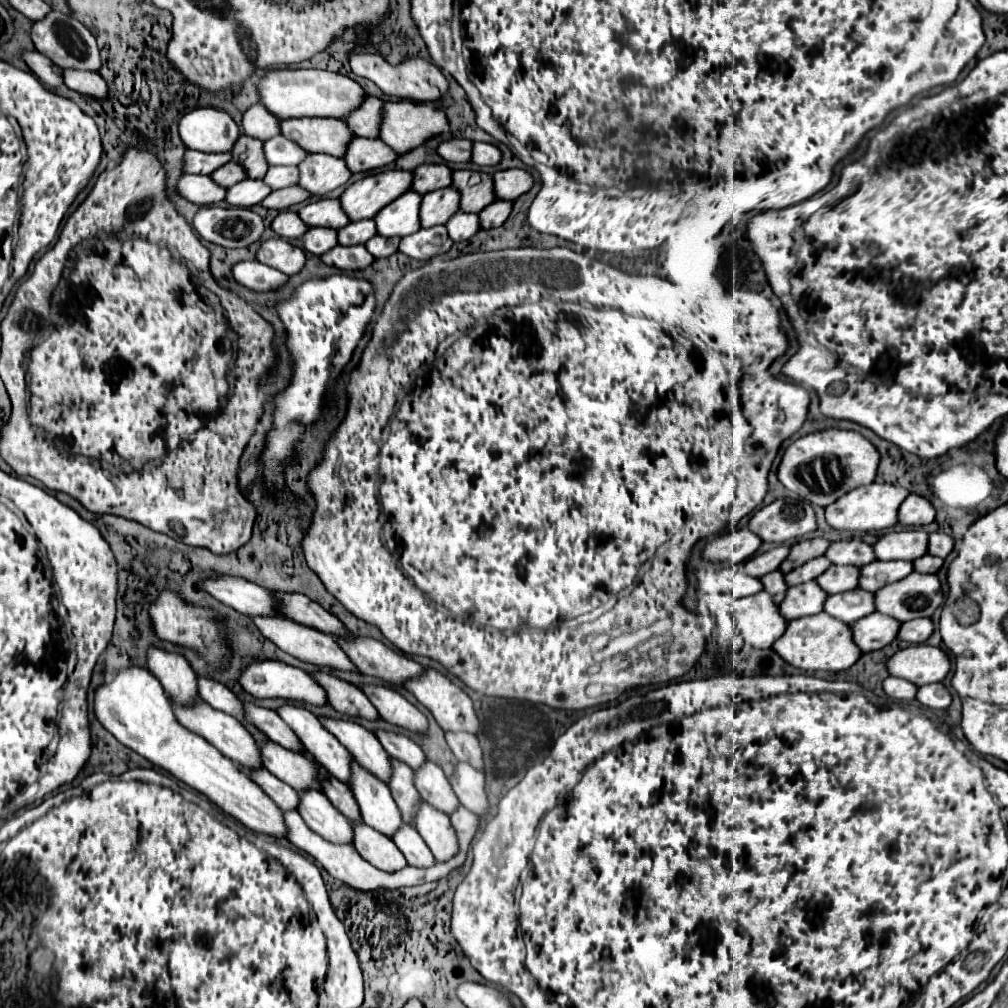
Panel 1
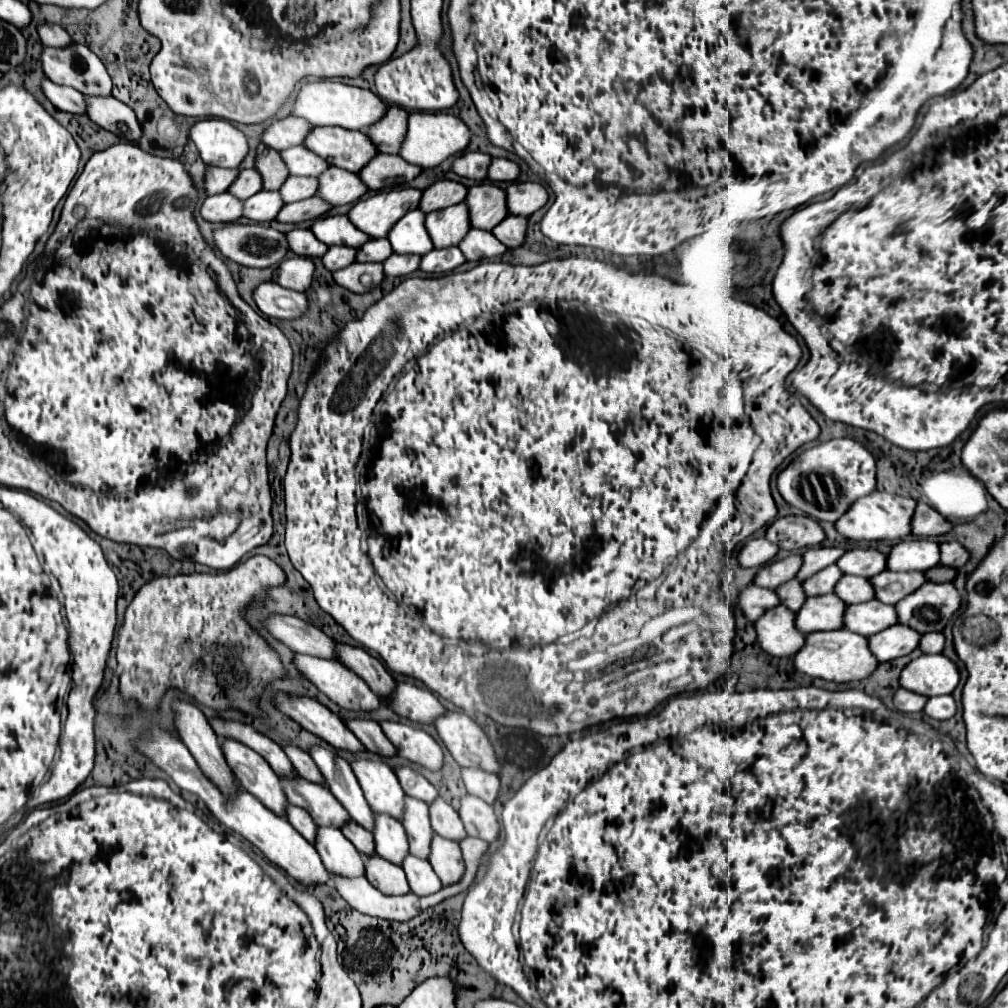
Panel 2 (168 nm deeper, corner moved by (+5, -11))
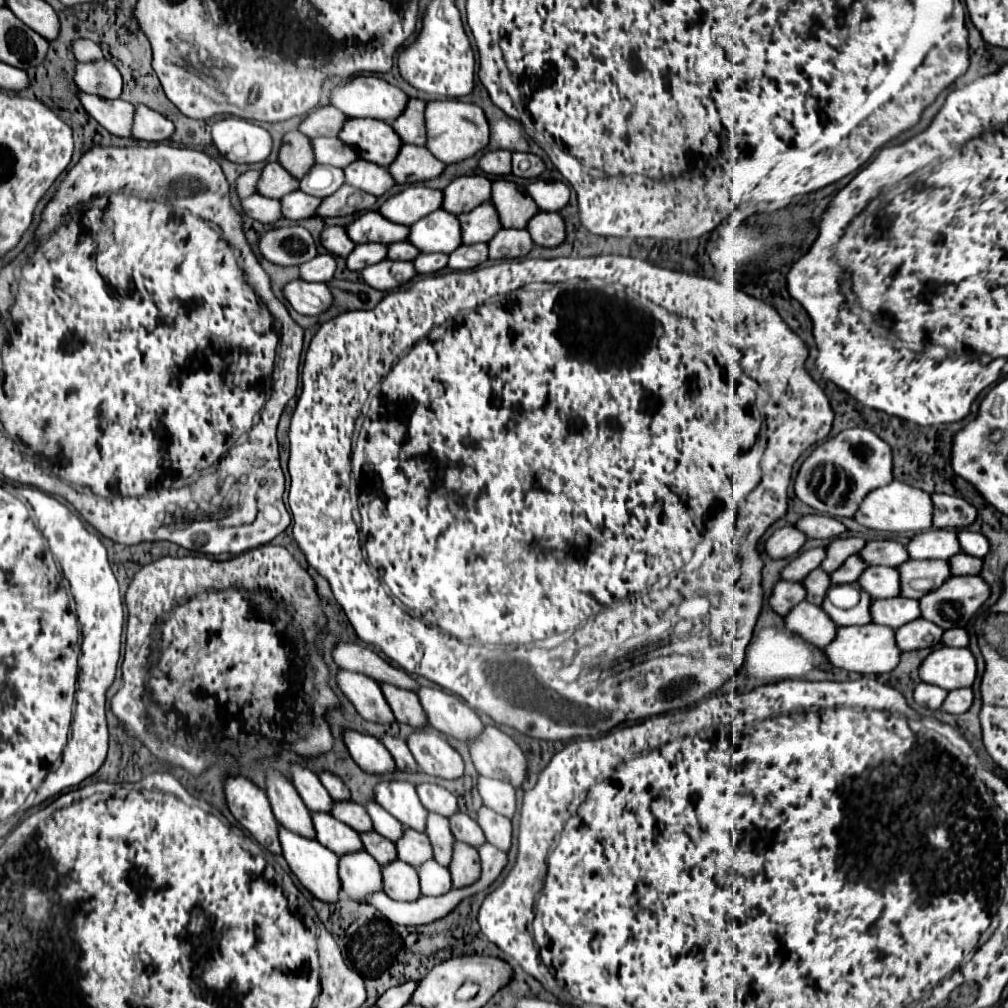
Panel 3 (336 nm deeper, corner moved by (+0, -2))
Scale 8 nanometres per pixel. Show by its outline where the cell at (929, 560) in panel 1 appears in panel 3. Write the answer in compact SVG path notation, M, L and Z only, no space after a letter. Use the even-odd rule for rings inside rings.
M965 552L957 554L955 558L949 560L951 564L951 572L955 576L967 576L967 574L979 574L981 568L983 568L983 560L981 558L975 558L975 556L969 556Z

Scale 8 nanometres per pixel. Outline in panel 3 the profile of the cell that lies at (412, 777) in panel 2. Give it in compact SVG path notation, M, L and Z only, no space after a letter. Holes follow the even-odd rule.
M419 784L417 786L417 794L421 798L421 804L435 814L441 814L445 818L451 818L451 814L457 814L457 798L447 792L445 788L437 786L437 784Z

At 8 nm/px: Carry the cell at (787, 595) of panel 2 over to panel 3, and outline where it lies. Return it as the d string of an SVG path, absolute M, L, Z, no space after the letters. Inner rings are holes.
M819 568L819 570L813 570L813 572L803 580L803 586L807 588L807 600L809 600L811 604L819 604L819 606L821 606L821 602L823 602L827 590L829 590L829 586L831 586L831 578L829 578L829 574L827 574L825 570Z

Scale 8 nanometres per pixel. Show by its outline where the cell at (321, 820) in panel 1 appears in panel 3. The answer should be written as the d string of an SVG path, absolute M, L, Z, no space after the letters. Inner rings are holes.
M365 850L341 856L339 876L345 896L355 902L367 902L367 898L375 894L375 890L383 890L381 866Z

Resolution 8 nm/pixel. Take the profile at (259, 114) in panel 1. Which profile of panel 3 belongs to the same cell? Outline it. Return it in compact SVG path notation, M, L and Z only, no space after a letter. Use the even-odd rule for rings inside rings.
M323 106L317 112L311 112L299 126L299 132L307 134L309 138L315 136L337 136L343 128L347 116L335 106Z

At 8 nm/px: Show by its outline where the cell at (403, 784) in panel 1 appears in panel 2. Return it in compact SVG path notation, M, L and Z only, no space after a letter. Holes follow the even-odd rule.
M406 795L402 825L404 825L404 831L408 835L410 853L420 857L420 859L426 859L430 853L430 839L434 833L430 823L428 823L428 805L422 803L420 799Z

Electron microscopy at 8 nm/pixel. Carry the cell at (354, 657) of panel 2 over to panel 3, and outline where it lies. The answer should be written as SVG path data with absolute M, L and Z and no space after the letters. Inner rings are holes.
M381 684L381 690L401 724L409 724L413 728L425 728L427 726L427 714L423 714L423 708L419 706L419 698L415 692L395 688L391 684Z

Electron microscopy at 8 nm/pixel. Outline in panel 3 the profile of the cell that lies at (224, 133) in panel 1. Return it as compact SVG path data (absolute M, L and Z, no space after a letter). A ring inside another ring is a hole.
M223 118L213 126L213 142L223 158L237 164L255 164L269 158L271 134L243 118Z

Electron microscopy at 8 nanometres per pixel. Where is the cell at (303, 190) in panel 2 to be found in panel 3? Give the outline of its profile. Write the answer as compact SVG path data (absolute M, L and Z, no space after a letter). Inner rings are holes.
M315 164L309 170L309 174L305 174L301 178L301 190L305 194L319 196L319 198L331 196L343 184L345 184L343 170L341 168L335 168L335 166L323 166L323 164Z

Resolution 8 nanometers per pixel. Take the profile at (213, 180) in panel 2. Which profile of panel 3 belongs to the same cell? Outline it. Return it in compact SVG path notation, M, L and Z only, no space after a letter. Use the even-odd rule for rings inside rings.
M249 170L249 172L241 174L237 178L237 186L235 186L237 188L237 194L241 198L251 196L251 194L259 194L257 192L257 182L259 182L259 170Z

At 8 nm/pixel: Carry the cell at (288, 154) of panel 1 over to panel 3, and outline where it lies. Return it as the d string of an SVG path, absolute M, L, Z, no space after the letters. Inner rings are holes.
M313 138L313 150L319 164L337 168L349 166L351 162L359 160L359 154L355 154L355 150L351 150L351 146L345 146L339 138Z

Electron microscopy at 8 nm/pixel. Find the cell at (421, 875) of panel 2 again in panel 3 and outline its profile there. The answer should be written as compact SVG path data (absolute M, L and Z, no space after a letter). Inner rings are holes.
M435 860L425 862L419 866L419 878L421 878L421 892L425 896L439 896L447 894L451 890L451 874L445 866L439 866Z

